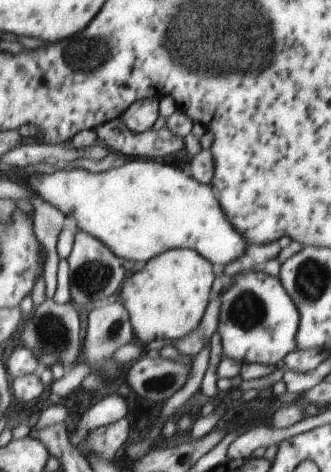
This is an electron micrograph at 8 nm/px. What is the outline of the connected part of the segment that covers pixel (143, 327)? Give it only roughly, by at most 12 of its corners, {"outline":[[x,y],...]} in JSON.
{"outline":[[163,251],[123,281],[134,341],[190,333],[212,265]]}

